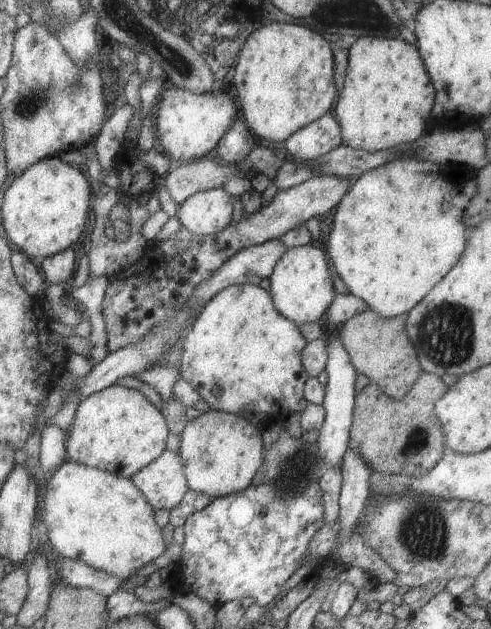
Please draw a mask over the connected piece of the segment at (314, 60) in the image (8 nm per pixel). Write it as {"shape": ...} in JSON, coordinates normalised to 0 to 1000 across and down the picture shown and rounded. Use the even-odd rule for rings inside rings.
{"shape":[[[546,37],[513,49],[483,84],[473,126],[491,169],[489,178],[507,208],[542,224],[578,224],[611,202],[674,176],[686,154],[678,107],[680,91],[670,68],[656,54],[619,40]]]}

